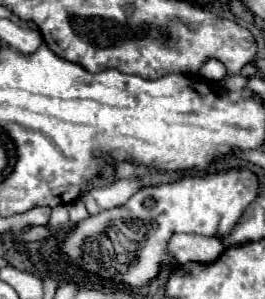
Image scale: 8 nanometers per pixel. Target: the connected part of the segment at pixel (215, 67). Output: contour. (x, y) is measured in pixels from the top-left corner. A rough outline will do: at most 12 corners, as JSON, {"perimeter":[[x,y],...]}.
{"perimeter":[[207,60],[197,76],[207,82],[225,78],[219,60]]}

